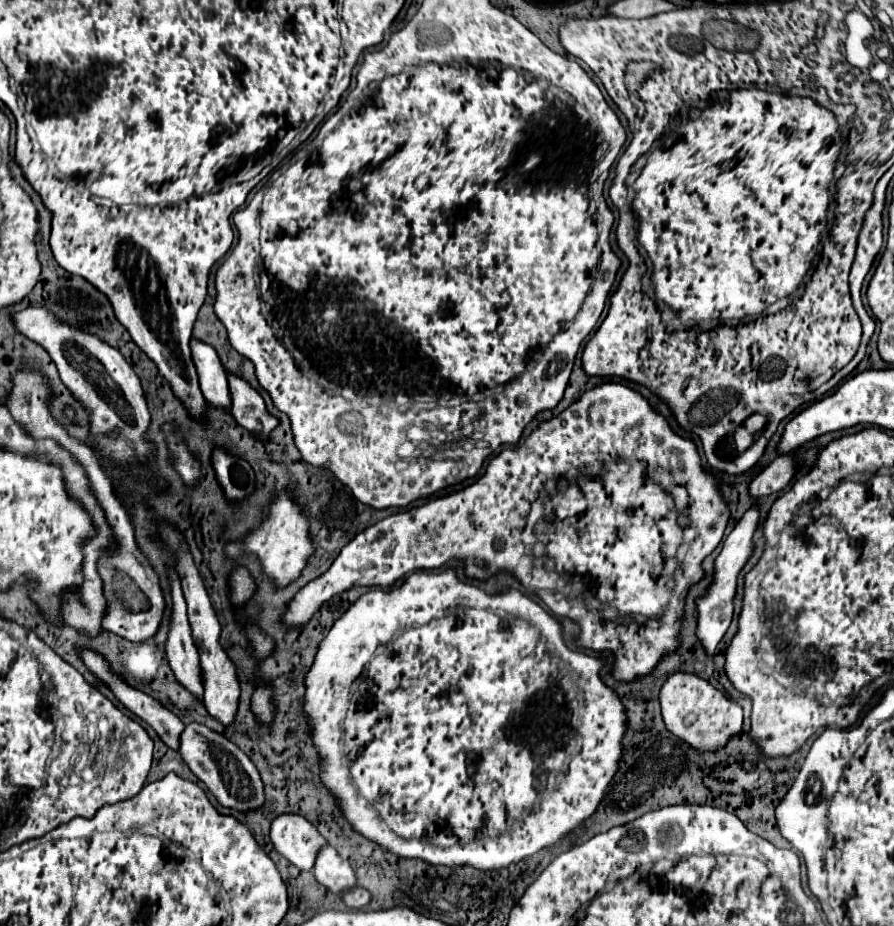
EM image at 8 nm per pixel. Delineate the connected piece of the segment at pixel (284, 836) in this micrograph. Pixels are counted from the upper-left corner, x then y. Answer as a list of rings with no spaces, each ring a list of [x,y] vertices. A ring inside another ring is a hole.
[[[280,815],[272,821],[270,839],[280,855],[302,871],[312,871],[326,839],[300,815]]]

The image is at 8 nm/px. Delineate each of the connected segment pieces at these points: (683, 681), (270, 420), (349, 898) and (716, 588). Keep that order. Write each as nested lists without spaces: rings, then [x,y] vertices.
[[[690,673],[670,675],[660,689],[660,703],[666,729],[700,753],[726,747],[728,741],[742,729],[742,707],[732,699],[726,699],[708,681]]]
[[[228,375],[230,395],[232,395],[232,415],[236,423],[250,431],[258,433],[258,441],[268,441],[270,431],[278,425],[278,421],[266,411],[264,399],[244,383],[244,379],[236,379],[236,375]]]
[[[356,887],[356,889],[346,891],[346,893],[342,895],[342,901],[344,901],[348,907],[352,907],[352,909],[362,909],[362,907],[366,907],[366,905],[370,903],[370,899],[372,899],[372,895],[370,895],[370,891],[366,891],[364,887]]]
[[[750,507],[744,517],[736,523],[736,527],[732,529],[732,533],[726,537],[722,553],[716,559],[716,577],[714,583],[710,585],[708,593],[698,599],[698,639],[704,645],[708,655],[714,655],[716,645],[722,641],[724,633],[728,631],[732,617],[734,617],[734,597],[736,597],[736,585],[738,585],[738,575],[744,569],[744,565],[748,563],[748,559],[754,553],[754,531],[758,529],[760,523],[760,511],[758,507]]]

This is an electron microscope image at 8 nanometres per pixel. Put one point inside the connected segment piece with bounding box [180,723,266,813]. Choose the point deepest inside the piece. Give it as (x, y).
(230, 776)

